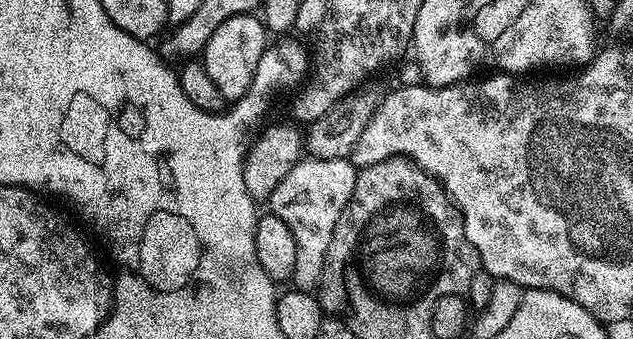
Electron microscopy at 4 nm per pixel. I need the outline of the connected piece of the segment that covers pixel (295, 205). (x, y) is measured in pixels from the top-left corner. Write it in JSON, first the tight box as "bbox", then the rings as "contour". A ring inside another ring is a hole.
{"bbox":[269,156,357,291],"contour":[[[310,156],[304,157],[273,188],[269,199],[270,213],[281,216],[289,224],[296,244],[296,259],[293,260],[293,272],[289,282],[294,289],[314,291],[319,285],[329,240],[333,238],[333,228],[345,204],[351,198],[357,167],[347,158],[321,160]]]}

